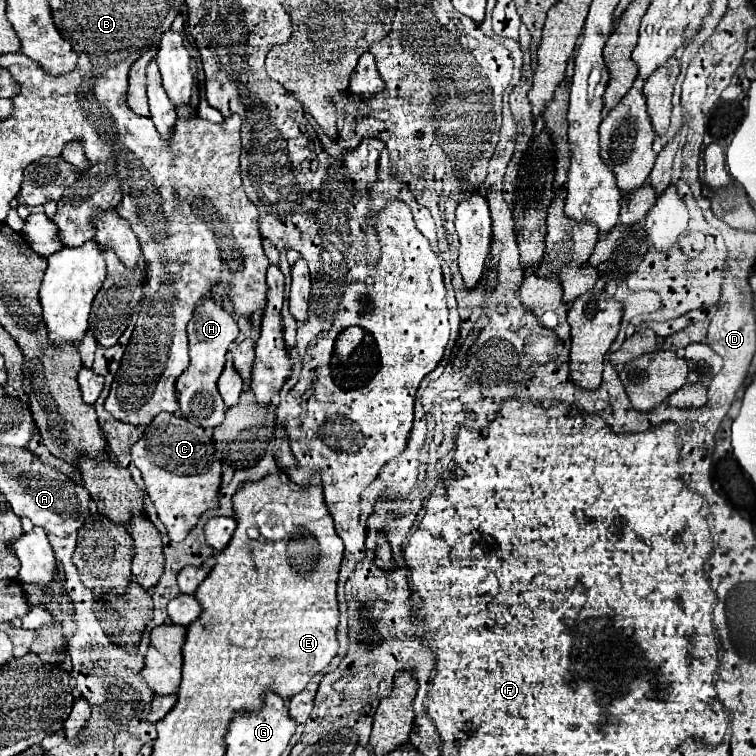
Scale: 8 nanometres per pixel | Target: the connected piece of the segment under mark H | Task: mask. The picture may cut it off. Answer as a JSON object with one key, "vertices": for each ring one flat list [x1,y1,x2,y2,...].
{"vertices":[[211,300,199,304,195,308,191,322,187,324,187,336,189,336,189,368,177,378,177,402,183,418,187,418,191,424,197,424,201,428,215,428,223,422,225,416,225,404,217,392,217,378,221,376,221,370,227,362,227,348,237,338,239,328,233,318,233,314,225,312,221,304,215,304]]}

